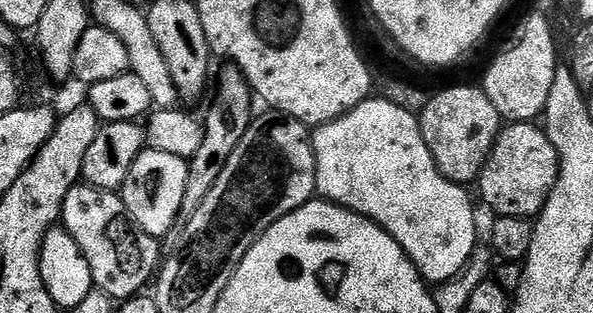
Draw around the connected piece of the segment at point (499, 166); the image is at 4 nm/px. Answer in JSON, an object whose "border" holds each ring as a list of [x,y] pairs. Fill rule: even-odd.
{"border":[[[535,122],[504,125],[477,179],[484,204],[492,210],[492,215],[500,218],[538,218],[559,179],[559,160],[557,148],[542,125]]]}

